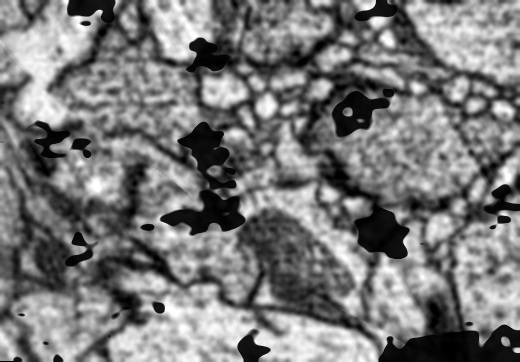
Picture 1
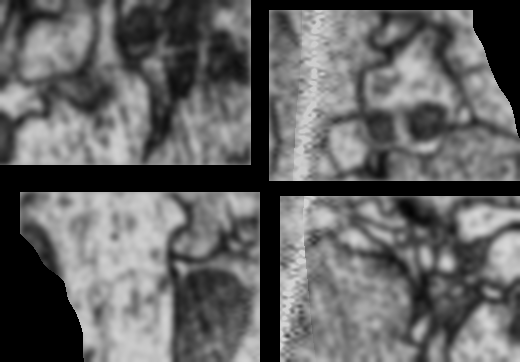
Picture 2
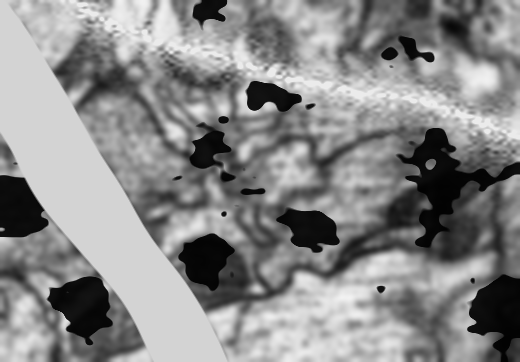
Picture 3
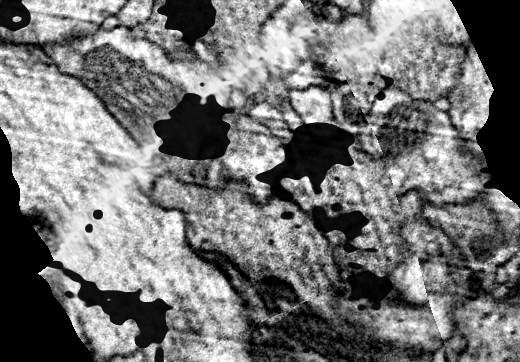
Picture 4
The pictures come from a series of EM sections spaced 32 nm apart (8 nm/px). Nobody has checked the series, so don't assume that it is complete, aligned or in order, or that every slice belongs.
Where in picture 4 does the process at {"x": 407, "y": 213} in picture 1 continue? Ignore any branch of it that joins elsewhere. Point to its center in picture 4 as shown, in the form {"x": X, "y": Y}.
{"x": 138, "y": 5}

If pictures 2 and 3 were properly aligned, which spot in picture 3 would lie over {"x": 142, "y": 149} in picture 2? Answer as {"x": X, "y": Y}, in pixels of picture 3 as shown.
{"x": 340, "y": 272}

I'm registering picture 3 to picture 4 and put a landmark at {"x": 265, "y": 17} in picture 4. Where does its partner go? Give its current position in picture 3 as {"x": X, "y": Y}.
{"x": 159, "y": 136}

